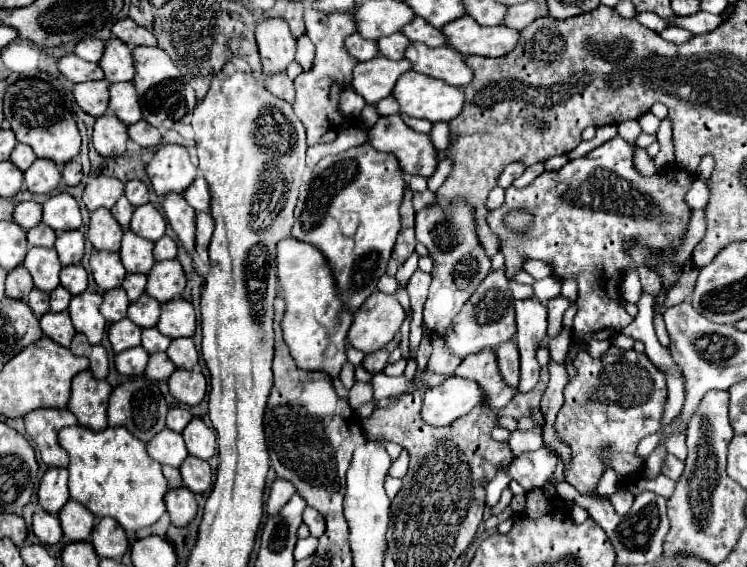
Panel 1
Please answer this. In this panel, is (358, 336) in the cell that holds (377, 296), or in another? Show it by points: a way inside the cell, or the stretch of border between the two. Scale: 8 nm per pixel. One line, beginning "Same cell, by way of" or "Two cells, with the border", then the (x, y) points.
Same cell, by way of (377, 313), (358, 332)

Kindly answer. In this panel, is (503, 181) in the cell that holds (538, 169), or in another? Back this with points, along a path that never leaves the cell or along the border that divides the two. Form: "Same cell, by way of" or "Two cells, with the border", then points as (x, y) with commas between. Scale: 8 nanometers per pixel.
Two cells, with the border (512, 186), (513, 182), (516, 179), (518, 179), (523, 173), (525, 173), (527, 167)

